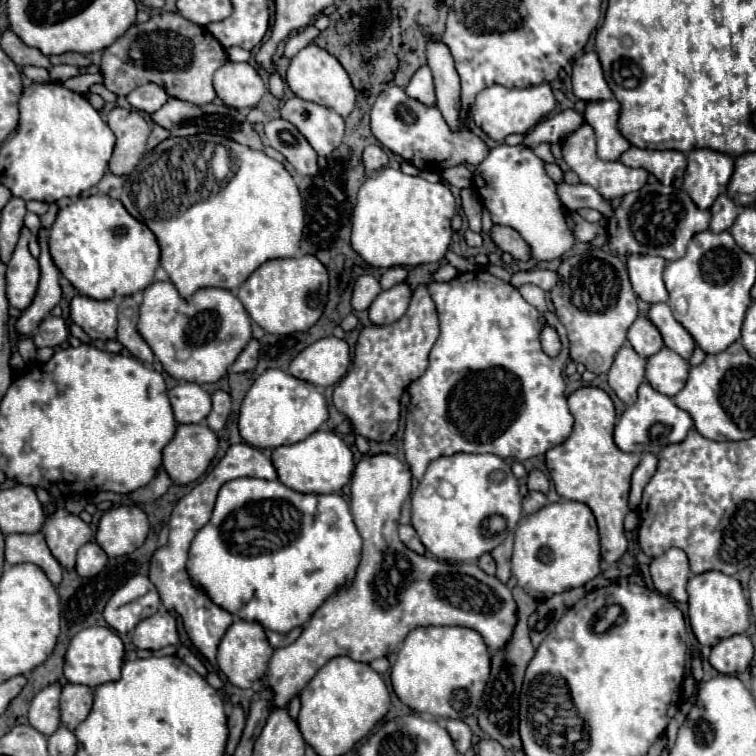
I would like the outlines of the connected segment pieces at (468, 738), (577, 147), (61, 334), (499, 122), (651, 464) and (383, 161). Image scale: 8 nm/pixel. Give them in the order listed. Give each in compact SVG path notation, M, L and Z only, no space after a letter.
M447 720L445 726L447 726L447 732L451 734L451 738L455 742L457 752L459 754L465 754L471 748L471 742L473 742L471 728L463 720Z
M583 122L575 132L571 132L561 142L561 152L563 152L563 160L581 178L581 182L593 186L599 194L603 194L609 200L643 188L645 182L647 182L647 176L649 176L643 168L629 168L629 166L625 166L621 162L603 162L596 154L595 132L593 132L593 128L587 122Z
M47 316L45 320L41 320L41 324L37 326L37 332L33 334L33 342L37 348L41 346L59 346L61 342L65 342L69 330L63 318L55 318L55 316Z
M539 84L531 88L505 88L491 86L477 94L475 104L471 106L473 122L495 142L503 142L509 134L527 134L543 116L555 108L555 98L549 84Z
M647 454L641 464L635 468L633 472L633 478L631 478L631 494L629 494L629 508L635 510L641 502L641 494L643 494L643 488L645 484L651 480L653 472L657 468L657 458L653 454Z
M367 146L363 150L363 164L365 164L365 176L371 176L373 172L385 168L389 164L389 156L381 146Z

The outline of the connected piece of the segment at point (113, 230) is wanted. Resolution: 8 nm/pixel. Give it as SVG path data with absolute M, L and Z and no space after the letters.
M87 196L61 208L49 230L49 252L59 272L83 296L95 300L143 292L159 266L159 246L153 232L109 196Z

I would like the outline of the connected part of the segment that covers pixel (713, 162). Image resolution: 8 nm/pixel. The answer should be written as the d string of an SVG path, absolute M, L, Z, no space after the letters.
M691 150L687 162L683 188L701 210L707 210L717 196L727 192L733 158L715 150Z

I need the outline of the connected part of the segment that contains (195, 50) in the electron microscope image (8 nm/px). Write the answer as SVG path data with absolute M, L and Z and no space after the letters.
M163 12L163 14L151 16L145 24L131 26L117 42L113 42L103 52L101 72L105 76L105 80L103 80L105 88L115 92L117 96L127 96L133 88L137 88L141 84L147 84L147 82L153 82L153 84L165 88L165 92L171 98L185 100L185 102L191 102L191 104L209 104L215 98L215 90L213 90L213 84L211 84L213 82L213 74L225 62L227 62L225 48L205 28L185 20L179 14Z

